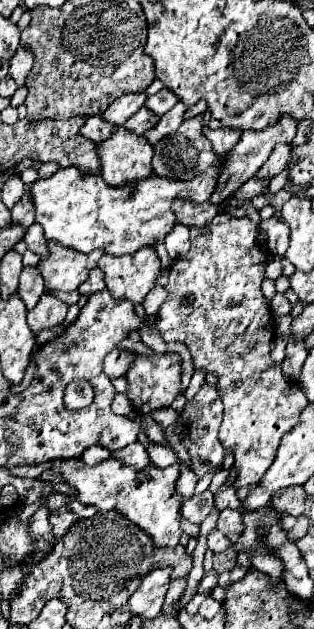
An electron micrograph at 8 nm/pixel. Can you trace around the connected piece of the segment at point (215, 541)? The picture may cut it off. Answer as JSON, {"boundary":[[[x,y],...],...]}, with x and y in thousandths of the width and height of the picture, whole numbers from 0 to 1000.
{"boundary":[[[672,841],[666,854],[659,854],[659,870],[666,870],[678,879],[710,879],[717,873],[736,870],[736,860],[729,860],[710,847],[697,847],[691,841]]]}

